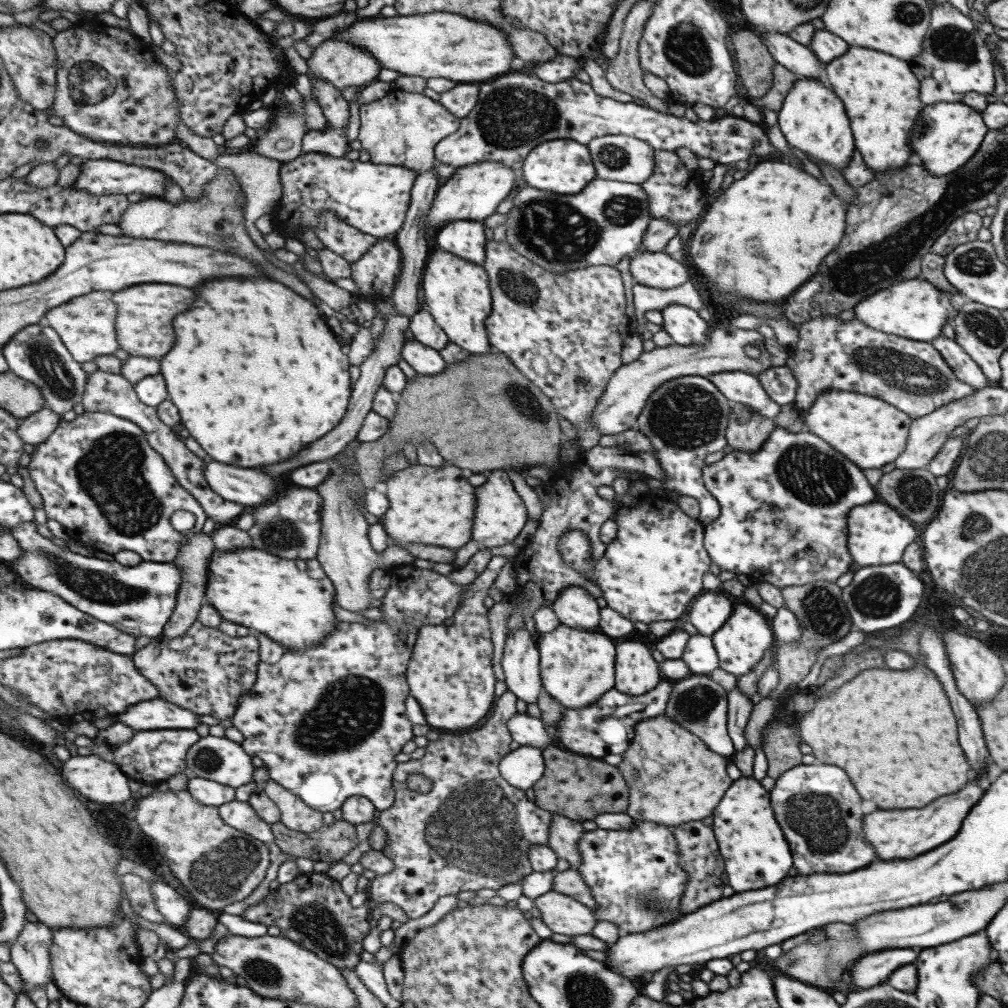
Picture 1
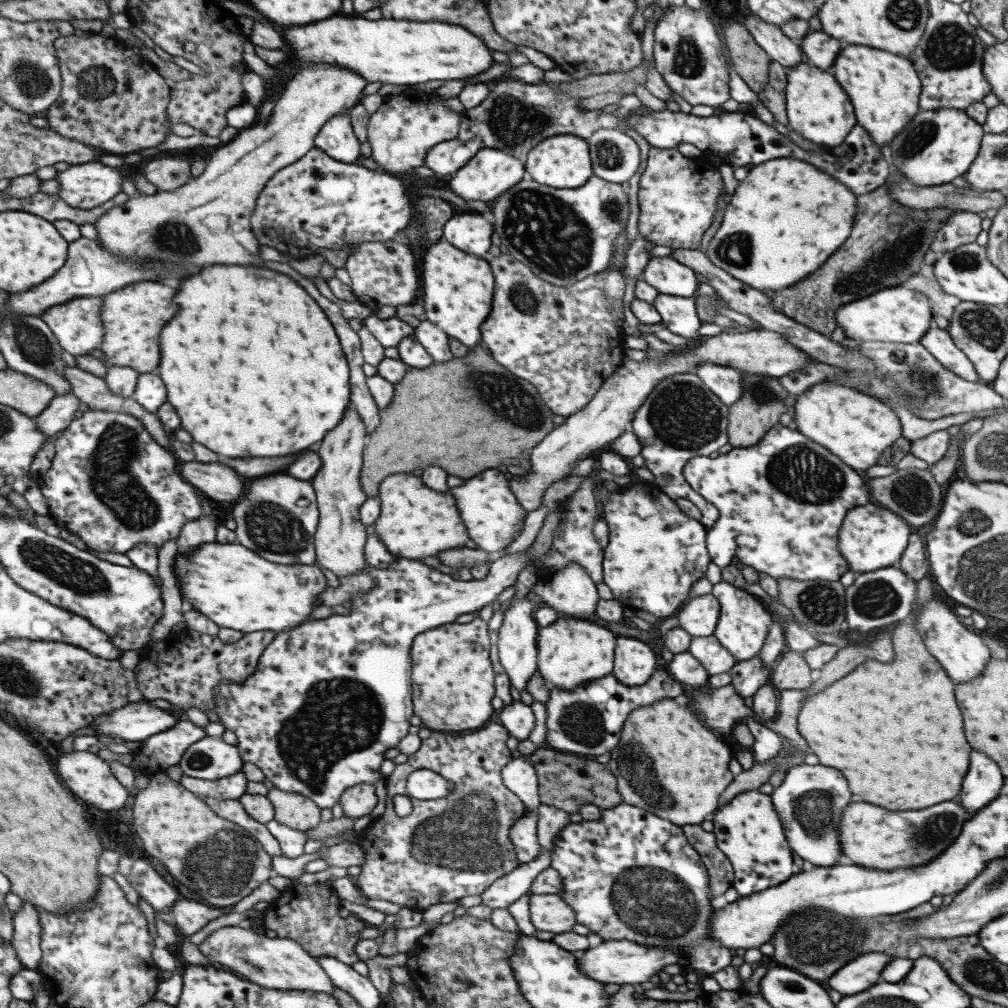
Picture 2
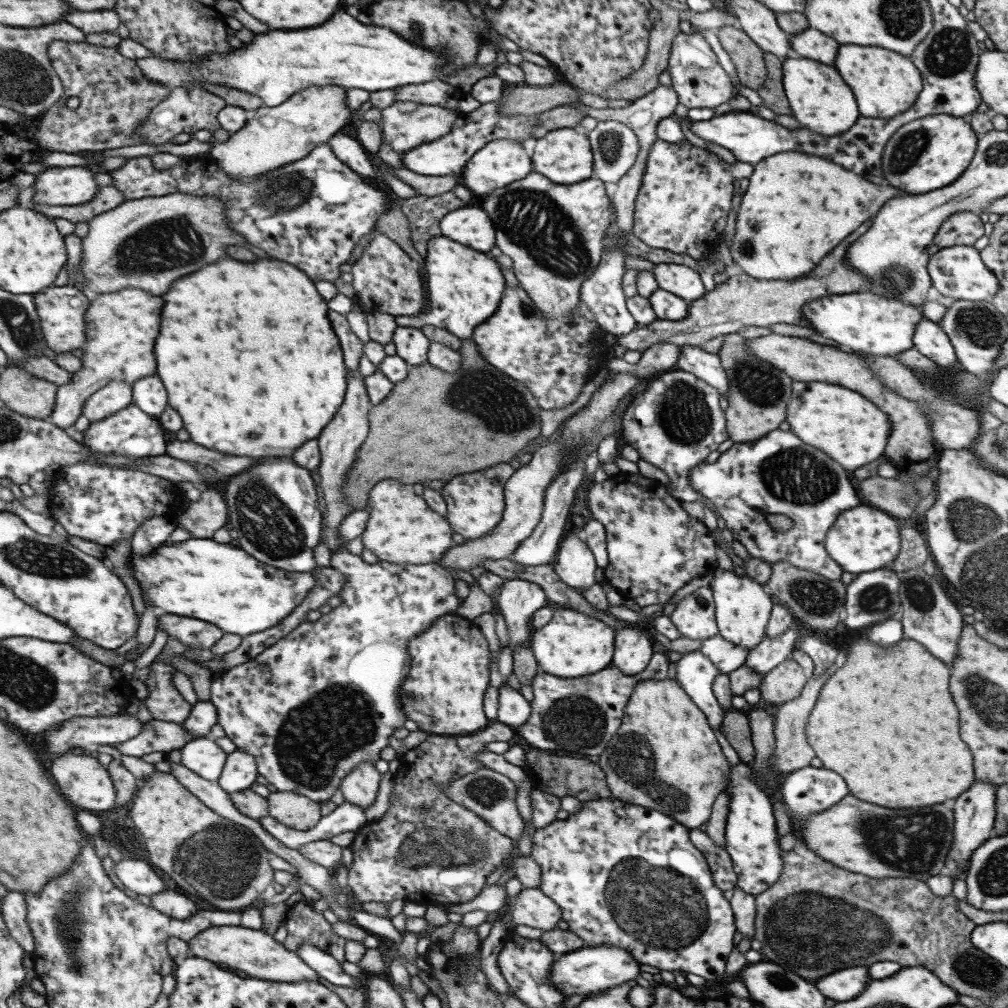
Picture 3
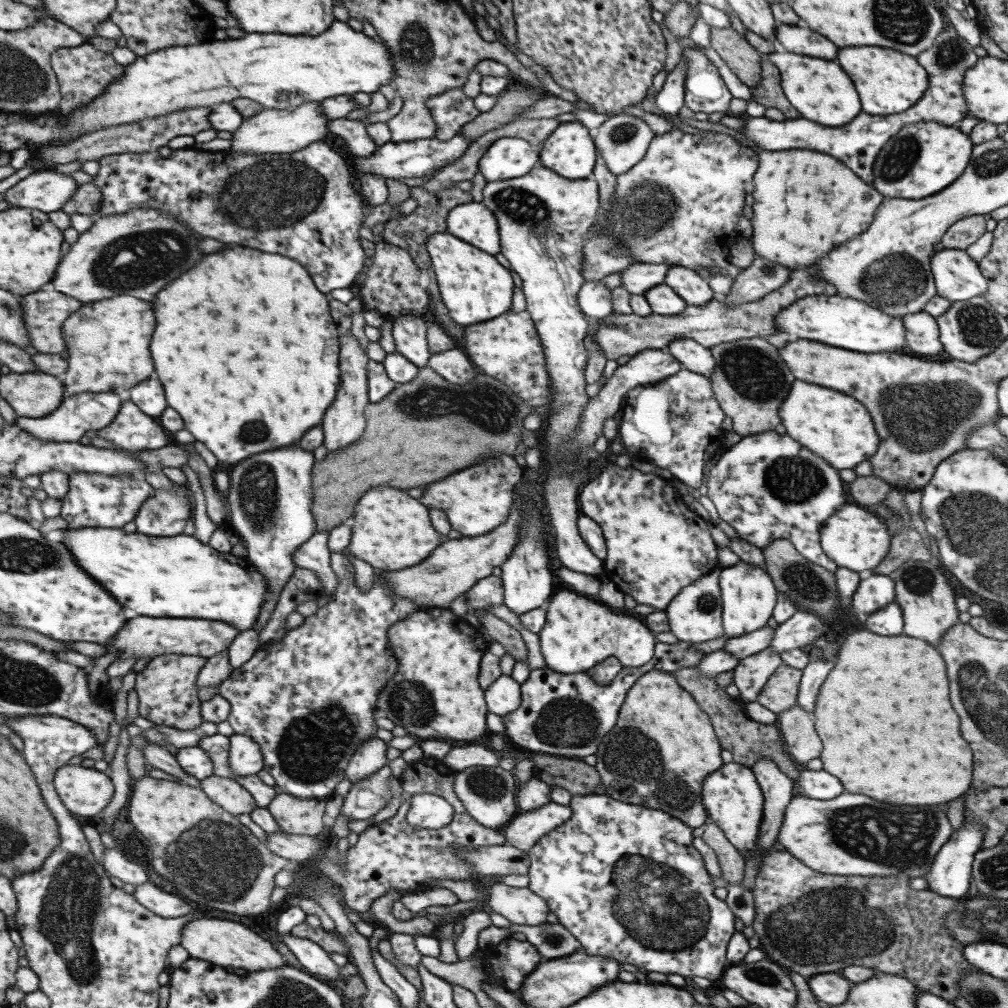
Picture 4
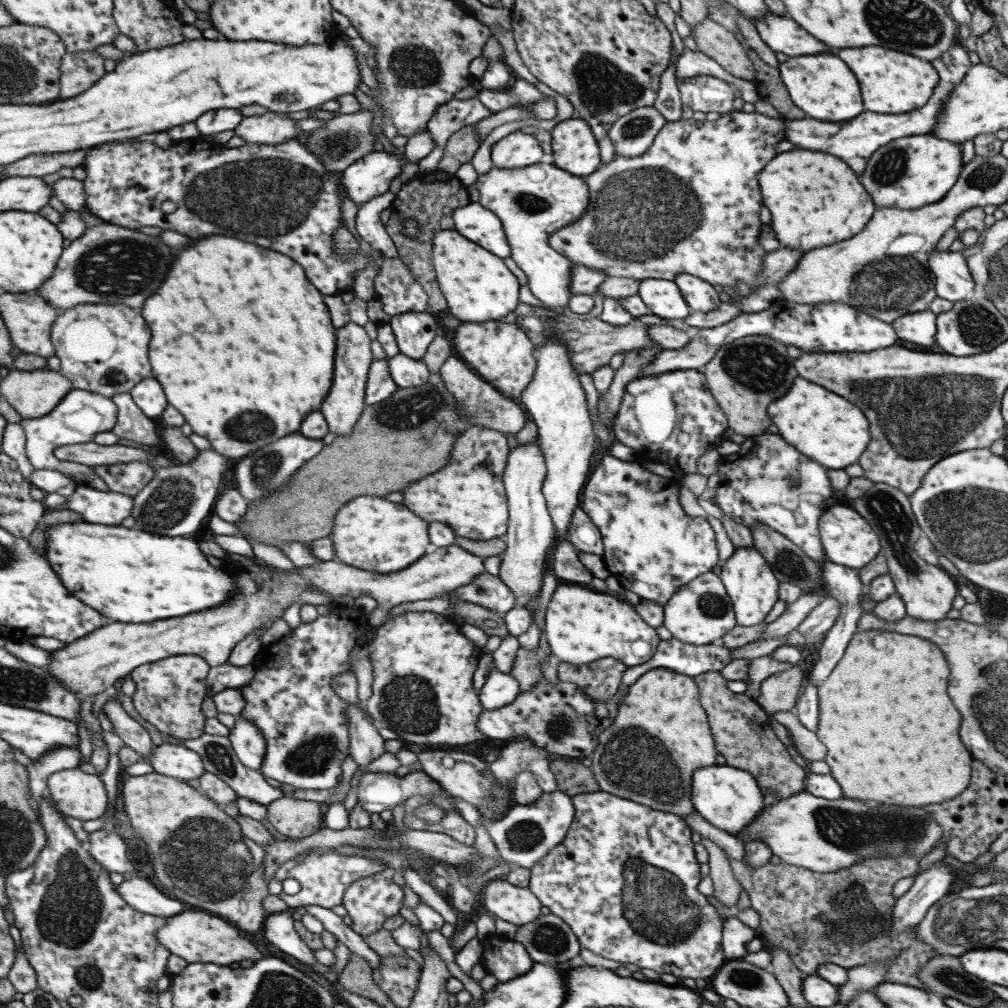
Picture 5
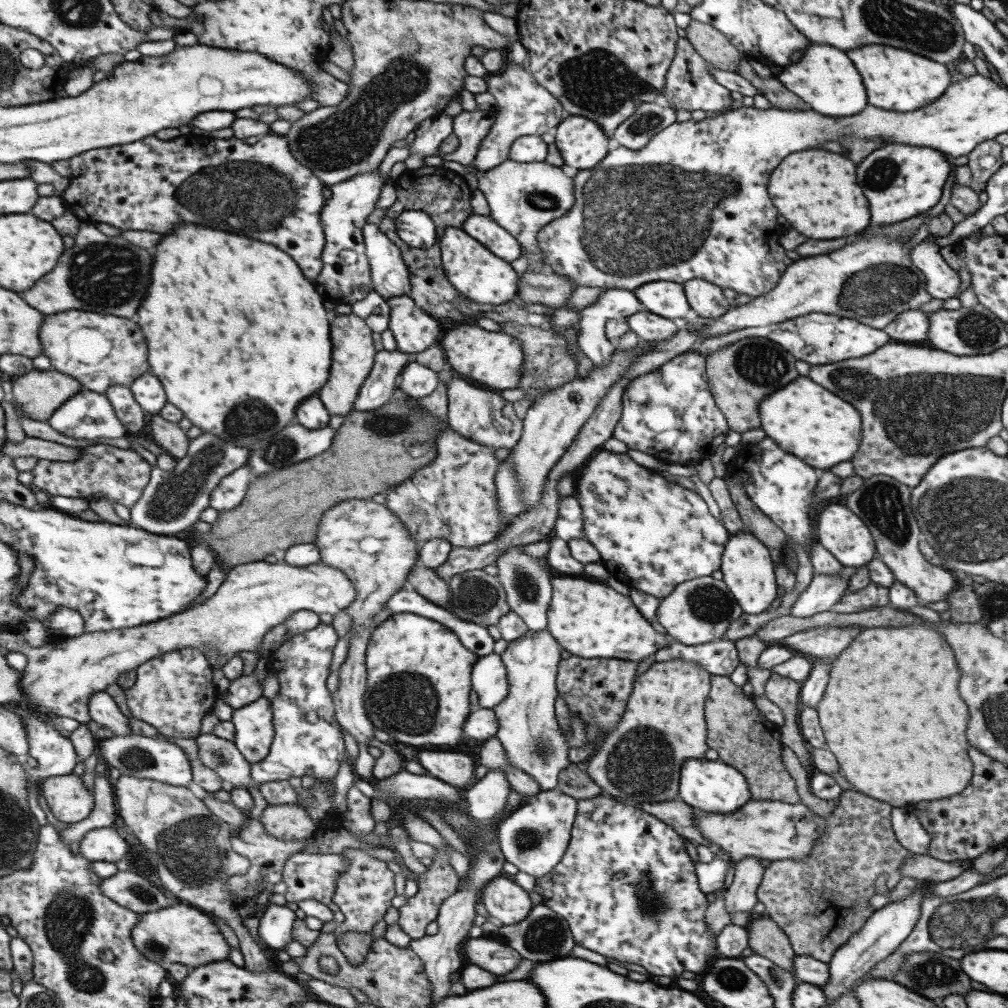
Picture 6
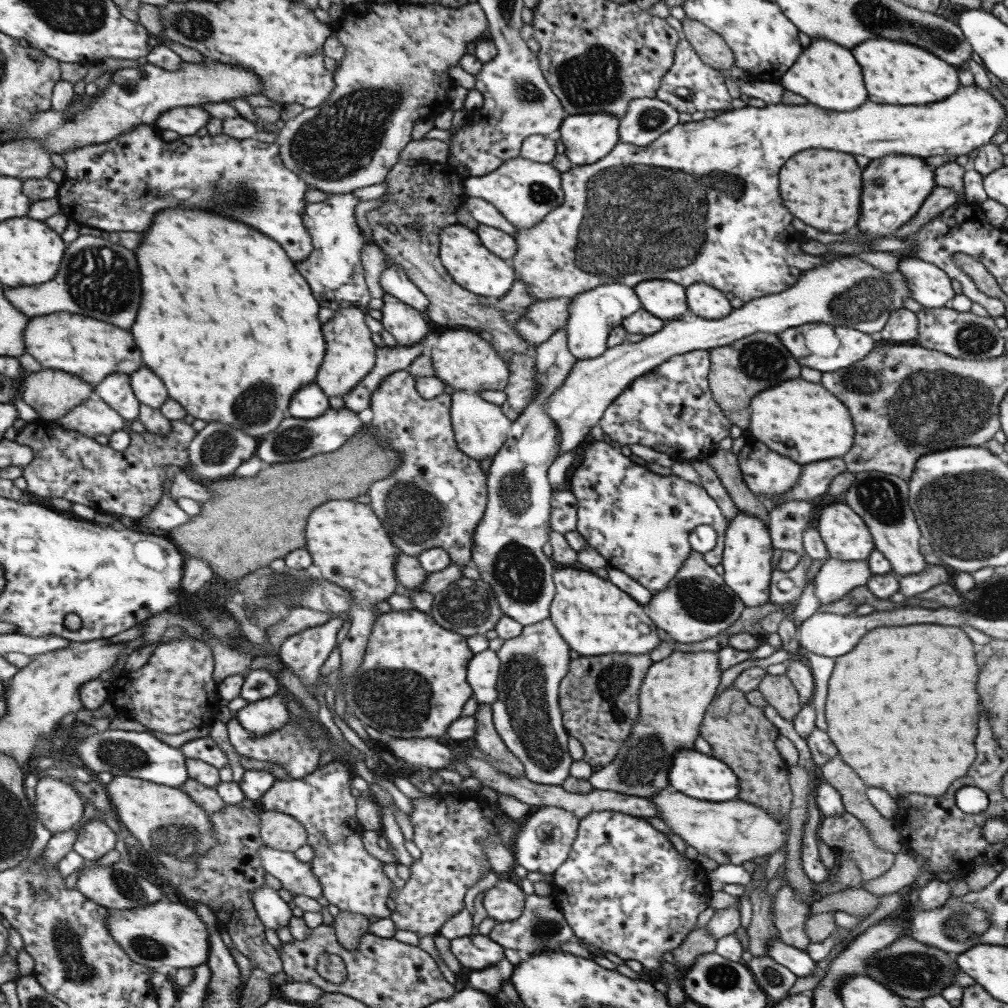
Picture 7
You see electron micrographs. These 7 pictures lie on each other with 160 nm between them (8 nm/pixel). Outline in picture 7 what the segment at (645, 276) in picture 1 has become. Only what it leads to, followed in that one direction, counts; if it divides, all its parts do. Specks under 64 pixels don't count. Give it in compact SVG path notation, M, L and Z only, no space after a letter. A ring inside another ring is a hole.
M703 283L684 287L684 295L688 310L706 320L724 318L732 309L720 290Z

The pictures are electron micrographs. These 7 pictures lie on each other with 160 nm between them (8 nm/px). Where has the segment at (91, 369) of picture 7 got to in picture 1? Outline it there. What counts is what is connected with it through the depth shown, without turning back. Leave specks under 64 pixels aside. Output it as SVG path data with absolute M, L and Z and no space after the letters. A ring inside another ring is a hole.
M136 284L111 293L116 306L115 339L119 349L131 356L141 356L152 360L161 360L169 352L173 342L171 318L179 312L185 312L193 302L193 290L179 288L171 284ZM42 407L37 412L19 420L17 434L25 444L37 445L55 430L60 419L60 415Z

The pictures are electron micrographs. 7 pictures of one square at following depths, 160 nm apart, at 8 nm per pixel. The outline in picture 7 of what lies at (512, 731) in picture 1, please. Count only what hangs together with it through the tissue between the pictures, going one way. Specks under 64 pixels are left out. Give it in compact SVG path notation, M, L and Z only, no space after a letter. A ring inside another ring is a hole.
M488 648L483 650L483 652L474 654L467 663L466 666L466 681L472 690L472 697L476 698L477 704L485 703L490 705L497 696L495 690L496 678L499 676L499 659L497 655Z

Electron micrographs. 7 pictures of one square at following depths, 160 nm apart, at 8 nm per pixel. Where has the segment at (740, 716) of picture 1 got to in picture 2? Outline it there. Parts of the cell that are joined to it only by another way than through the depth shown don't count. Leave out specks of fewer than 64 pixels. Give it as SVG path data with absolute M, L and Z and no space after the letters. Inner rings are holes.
M758 654L749 660L737 661L727 673L732 680L730 685L743 700L768 683L769 672Z

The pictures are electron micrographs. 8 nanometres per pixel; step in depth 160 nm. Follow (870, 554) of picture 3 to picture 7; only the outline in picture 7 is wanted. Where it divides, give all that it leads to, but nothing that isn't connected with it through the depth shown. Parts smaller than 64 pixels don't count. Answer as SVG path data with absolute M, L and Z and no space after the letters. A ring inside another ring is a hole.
M840 500L829 502L820 510L815 526L829 557L866 560L874 549L867 525Z

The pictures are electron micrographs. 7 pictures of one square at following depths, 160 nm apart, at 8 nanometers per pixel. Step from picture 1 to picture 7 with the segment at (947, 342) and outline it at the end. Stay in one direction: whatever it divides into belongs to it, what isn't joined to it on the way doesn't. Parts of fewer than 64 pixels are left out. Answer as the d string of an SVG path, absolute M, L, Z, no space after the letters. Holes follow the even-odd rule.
M905 309L891 311L886 324L879 332L882 343L903 344L917 336L916 313Z

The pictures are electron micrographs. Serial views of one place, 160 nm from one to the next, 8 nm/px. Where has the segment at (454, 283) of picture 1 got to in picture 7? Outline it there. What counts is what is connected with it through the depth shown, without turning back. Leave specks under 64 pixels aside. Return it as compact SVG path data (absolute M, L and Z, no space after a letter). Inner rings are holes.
M453 223L445 225L438 234L438 255L445 270L461 288L487 299L501 298L514 283L514 272L509 263L491 254L479 240L474 231L464 225Z

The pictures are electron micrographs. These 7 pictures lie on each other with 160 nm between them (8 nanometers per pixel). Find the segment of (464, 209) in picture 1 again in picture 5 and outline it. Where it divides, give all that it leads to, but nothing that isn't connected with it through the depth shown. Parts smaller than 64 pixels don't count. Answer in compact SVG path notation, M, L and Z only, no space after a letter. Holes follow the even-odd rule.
M513 131L490 147L490 159L495 168L521 168L545 160L542 148L530 134Z

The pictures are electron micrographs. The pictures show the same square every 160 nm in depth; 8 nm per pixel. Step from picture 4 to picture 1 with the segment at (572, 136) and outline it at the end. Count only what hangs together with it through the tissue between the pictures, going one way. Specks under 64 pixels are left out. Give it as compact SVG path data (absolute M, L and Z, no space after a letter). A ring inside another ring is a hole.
M571 139L548 140L532 148L523 159L521 176L523 184L558 195L577 194L596 177L588 148Z

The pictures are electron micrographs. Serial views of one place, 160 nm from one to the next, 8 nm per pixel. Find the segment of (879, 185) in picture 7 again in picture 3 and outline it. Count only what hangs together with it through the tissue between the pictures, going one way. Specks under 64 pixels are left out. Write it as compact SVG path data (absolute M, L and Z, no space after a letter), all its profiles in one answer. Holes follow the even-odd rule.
M930 115L895 129L882 150L882 177L887 185L907 195L920 195L946 187L959 178L970 163L977 134L966 118Z

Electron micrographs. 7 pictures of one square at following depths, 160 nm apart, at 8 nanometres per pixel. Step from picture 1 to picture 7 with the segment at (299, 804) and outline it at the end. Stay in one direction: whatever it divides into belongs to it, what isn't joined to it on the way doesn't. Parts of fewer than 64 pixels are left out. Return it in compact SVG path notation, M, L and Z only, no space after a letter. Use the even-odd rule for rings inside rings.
M260 810L259 835L265 847L295 852L306 843L307 833L297 820L281 812Z

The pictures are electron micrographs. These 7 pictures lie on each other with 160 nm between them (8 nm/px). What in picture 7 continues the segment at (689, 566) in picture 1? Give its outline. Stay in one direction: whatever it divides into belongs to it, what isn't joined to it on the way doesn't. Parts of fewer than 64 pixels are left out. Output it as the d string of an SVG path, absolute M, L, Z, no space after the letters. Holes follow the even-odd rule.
M588 438L578 448L579 459L569 473L565 488L576 500L576 531L585 539L586 544L606 560L607 566L619 568L651 593L661 592L689 556L691 550L687 536L699 524L707 524L716 532L714 547L702 554L704 561L712 567L722 561L724 530L728 522L703 487L675 475L659 475L634 464L625 450L607 440L594 441Z

